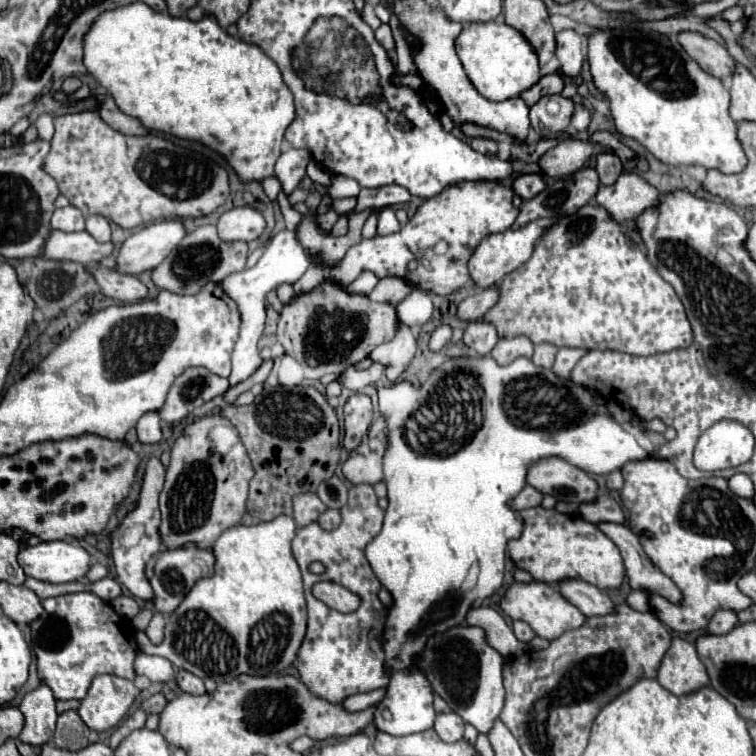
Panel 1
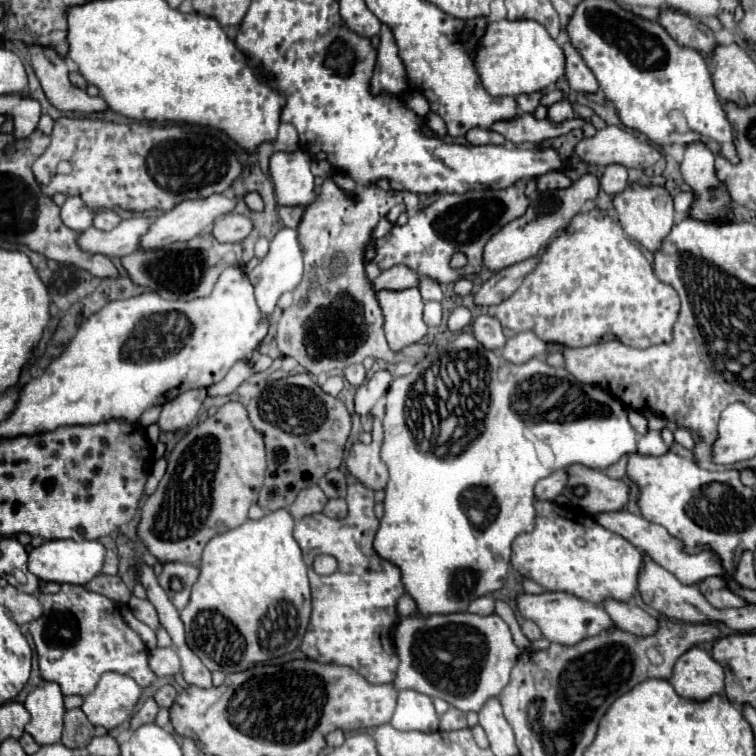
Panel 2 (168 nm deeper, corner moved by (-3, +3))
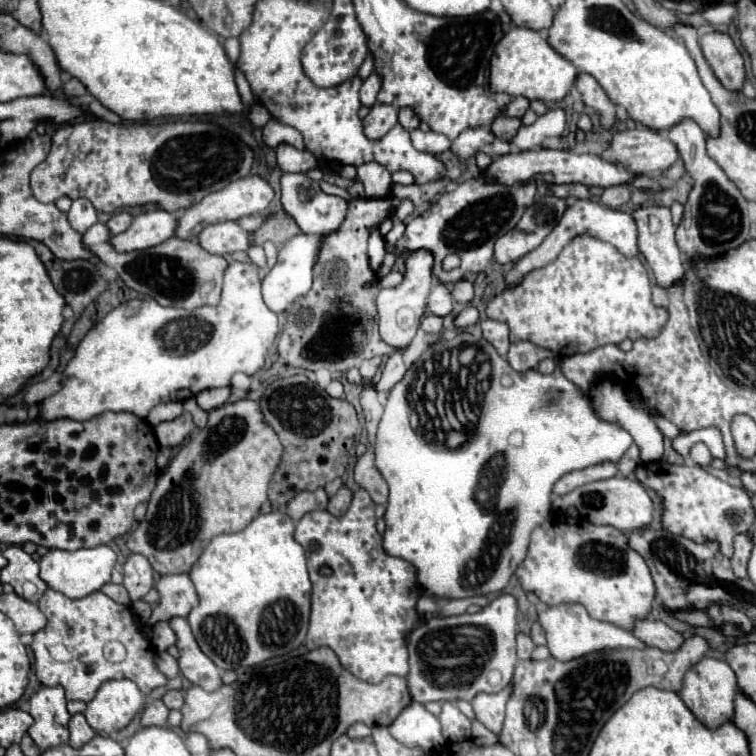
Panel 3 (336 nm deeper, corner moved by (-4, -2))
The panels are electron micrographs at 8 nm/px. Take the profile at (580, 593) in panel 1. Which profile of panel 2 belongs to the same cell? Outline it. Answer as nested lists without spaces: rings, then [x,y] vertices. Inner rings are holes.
[[[606,600],[602,606],[614,620],[614,624],[630,632],[634,636],[652,636],[658,630],[658,618],[650,616],[646,610],[638,608],[634,602],[616,602],[616,600]]]

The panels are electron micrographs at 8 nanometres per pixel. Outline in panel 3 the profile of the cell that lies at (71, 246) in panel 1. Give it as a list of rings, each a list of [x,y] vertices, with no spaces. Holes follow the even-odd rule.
[[[153,209],[141,213],[133,219],[133,225],[125,233],[113,235],[113,249],[119,253],[129,253],[133,249],[149,249],[161,241],[173,237],[177,227],[177,215],[163,209]]]

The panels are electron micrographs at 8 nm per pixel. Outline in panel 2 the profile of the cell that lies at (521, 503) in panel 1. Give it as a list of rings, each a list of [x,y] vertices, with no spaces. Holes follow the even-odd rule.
[[[556,470],[548,478],[540,480],[540,484],[536,484],[536,496],[540,500],[554,500],[564,490],[566,482],[568,482],[568,472]]]

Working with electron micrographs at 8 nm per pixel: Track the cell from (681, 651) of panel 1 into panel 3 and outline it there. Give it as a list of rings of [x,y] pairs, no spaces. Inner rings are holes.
[[[703,657],[697,665],[687,669],[679,697],[685,701],[685,705],[693,711],[693,715],[703,725],[715,729],[717,725],[723,725],[725,721],[733,719],[735,693],[737,693],[737,679],[735,679],[733,669],[725,661],[719,661],[713,657]]]

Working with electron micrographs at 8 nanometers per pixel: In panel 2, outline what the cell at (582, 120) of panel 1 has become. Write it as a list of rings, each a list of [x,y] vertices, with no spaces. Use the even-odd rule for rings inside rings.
[[[568,100],[554,102],[554,104],[548,108],[546,120],[550,120],[552,124],[562,124],[564,120],[570,120],[570,118],[574,118],[574,110],[572,110],[572,106],[570,106]]]

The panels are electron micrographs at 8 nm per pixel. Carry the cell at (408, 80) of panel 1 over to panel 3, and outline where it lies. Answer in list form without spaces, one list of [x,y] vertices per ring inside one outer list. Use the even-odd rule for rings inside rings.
[[[371,73],[361,87],[361,103],[367,107],[373,107],[379,89],[381,89],[381,77],[377,77],[377,73]]]

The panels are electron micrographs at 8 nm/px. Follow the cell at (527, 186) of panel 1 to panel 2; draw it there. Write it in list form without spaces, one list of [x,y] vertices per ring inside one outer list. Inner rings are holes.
[[[548,172],[538,178],[538,190],[556,190],[556,188],[568,188],[572,180],[564,172]]]

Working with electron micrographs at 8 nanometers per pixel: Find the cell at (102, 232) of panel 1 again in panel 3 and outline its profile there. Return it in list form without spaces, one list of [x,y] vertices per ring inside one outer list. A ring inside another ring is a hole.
[[[121,211],[121,213],[111,215],[111,219],[107,221],[107,229],[109,229],[109,233],[117,235],[117,233],[123,233],[131,225],[131,221],[133,221],[133,217],[129,213]]]

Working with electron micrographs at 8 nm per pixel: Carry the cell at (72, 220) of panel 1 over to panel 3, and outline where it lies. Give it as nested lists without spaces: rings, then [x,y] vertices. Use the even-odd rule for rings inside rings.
[[[75,199],[67,213],[67,219],[75,231],[85,233],[85,229],[97,223],[97,211],[89,199]]]

